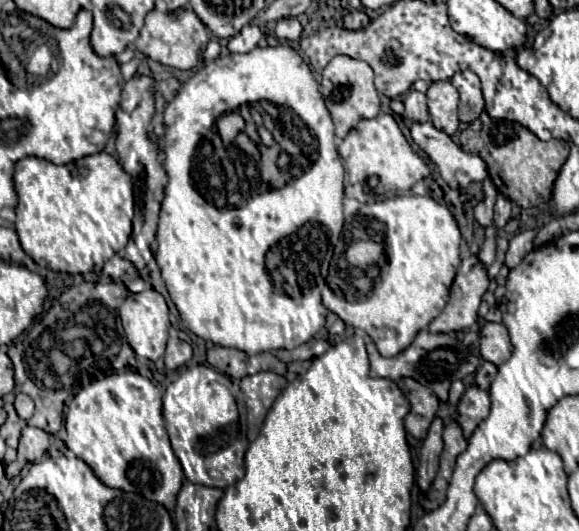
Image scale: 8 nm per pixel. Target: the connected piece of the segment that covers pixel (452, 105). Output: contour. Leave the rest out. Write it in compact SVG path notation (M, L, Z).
M432 82L428 92L428 110L434 128L452 136L458 130L458 90L450 82Z

